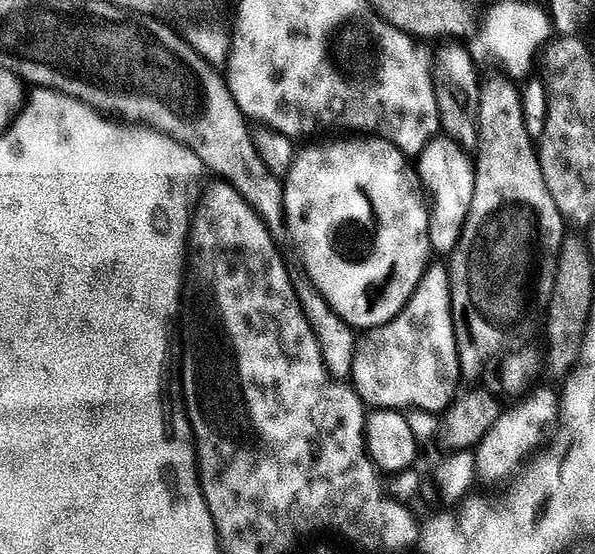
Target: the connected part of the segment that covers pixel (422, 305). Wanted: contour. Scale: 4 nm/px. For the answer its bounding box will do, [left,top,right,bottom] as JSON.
[350,263,460,414]

